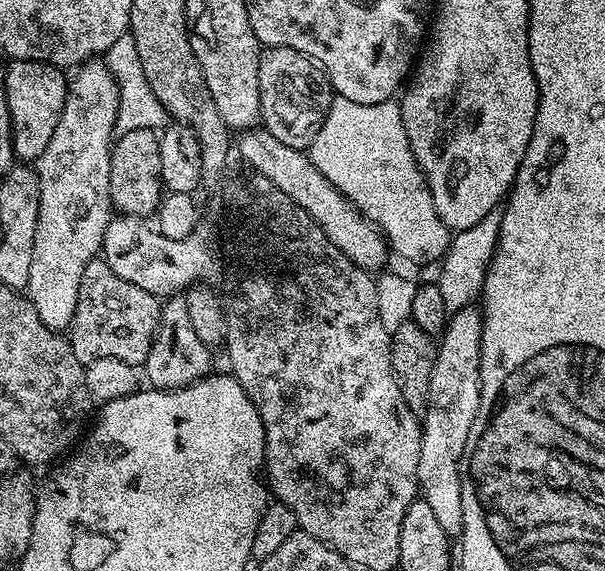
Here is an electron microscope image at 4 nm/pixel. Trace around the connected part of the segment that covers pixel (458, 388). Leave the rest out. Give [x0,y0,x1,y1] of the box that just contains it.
[416,305,482,538]

